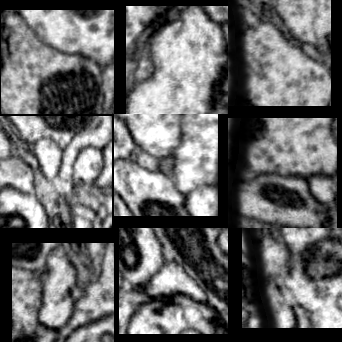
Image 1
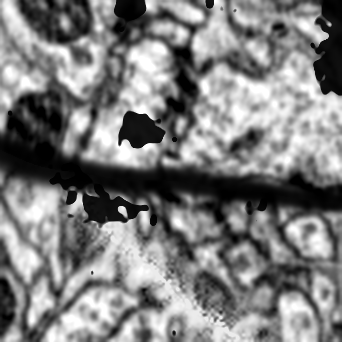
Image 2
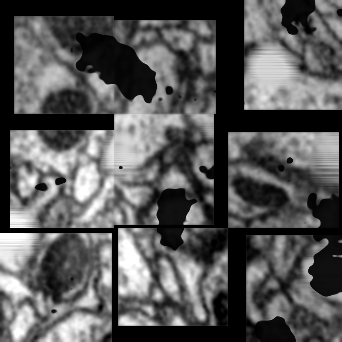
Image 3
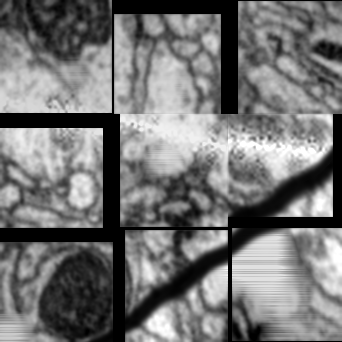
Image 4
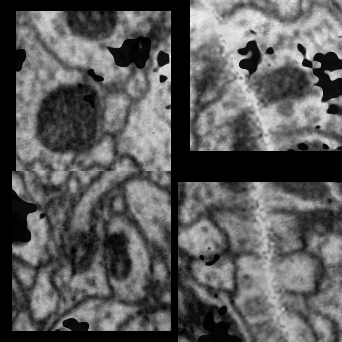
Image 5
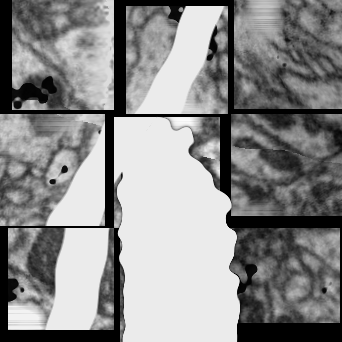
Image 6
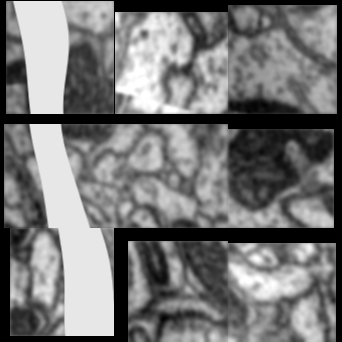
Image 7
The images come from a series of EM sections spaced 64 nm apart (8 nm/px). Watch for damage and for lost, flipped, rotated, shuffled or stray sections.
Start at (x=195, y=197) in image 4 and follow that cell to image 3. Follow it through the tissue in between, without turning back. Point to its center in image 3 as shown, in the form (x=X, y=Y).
(x=174, y=180)

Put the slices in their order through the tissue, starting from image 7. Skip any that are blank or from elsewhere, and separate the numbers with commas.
7, 1, 5, 2, 3, 6, 4

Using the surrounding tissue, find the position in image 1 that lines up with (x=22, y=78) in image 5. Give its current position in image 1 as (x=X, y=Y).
(x=16, y=68)

